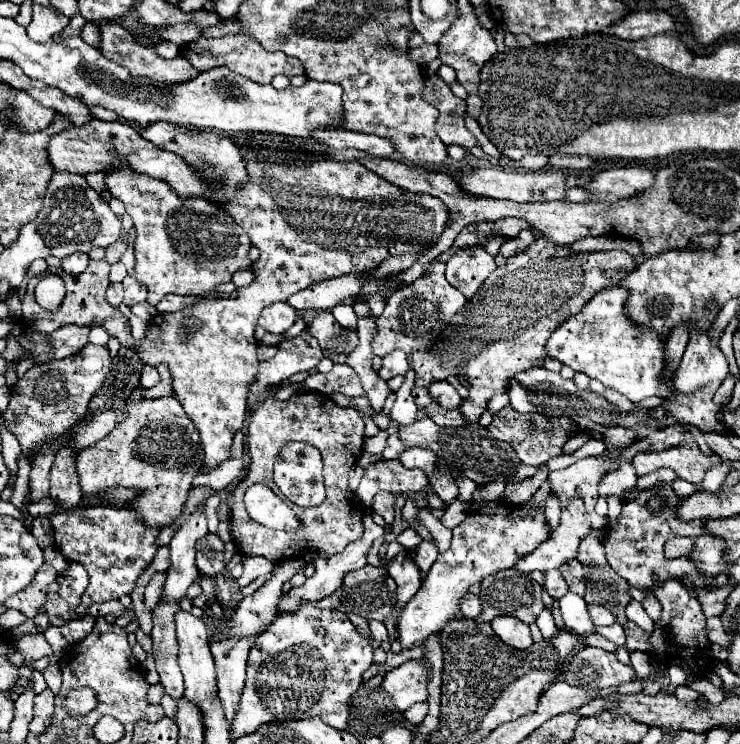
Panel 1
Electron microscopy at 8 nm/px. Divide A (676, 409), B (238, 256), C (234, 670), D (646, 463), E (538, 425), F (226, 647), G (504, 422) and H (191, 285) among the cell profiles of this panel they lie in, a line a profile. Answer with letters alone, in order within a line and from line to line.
A
B H
C F
D
E G

